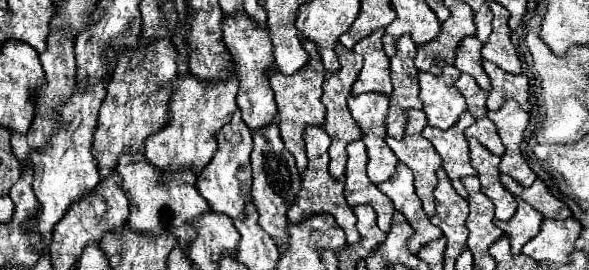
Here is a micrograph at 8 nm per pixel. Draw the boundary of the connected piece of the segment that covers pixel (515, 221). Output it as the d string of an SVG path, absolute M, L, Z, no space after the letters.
M516 198L516 202L518 202L518 210L512 216L512 220L496 222L496 226L502 228L506 232L506 236L510 238L512 254L520 254L522 246L540 232L540 224L542 224L542 214L540 212L536 212L522 198Z

